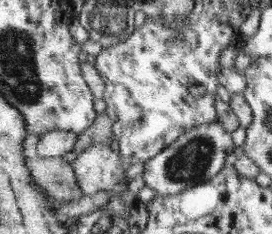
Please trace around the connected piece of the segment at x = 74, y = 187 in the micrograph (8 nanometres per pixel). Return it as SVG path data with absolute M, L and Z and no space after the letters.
M37 154L37 158L27 158L27 163L36 183L62 204L85 195L77 182L75 167L62 157L43 158Z

